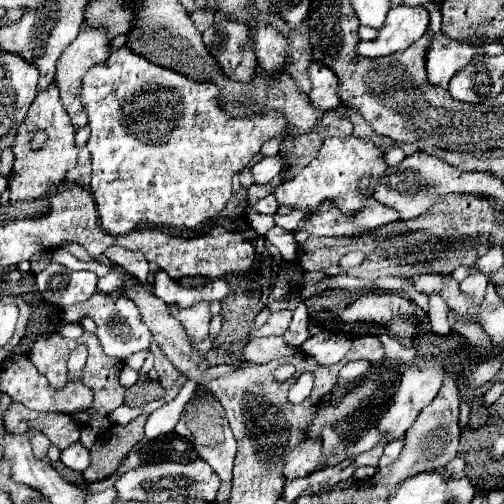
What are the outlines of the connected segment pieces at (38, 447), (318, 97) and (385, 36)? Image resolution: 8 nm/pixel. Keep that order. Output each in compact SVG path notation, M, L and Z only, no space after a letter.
M27 430L27 434L29 434L29 438L31 438L33 456L35 456L37 460L45 460L45 458L47 458L47 450L49 450L49 446L51 446L49 438L47 438L45 434L39 434L39 432L31 432L31 430Z
M313 62L309 66L309 78L313 84L313 90L309 92L313 106L317 106L321 110L331 110L331 108L341 106L341 98L337 94L339 78L331 68L327 68L325 64Z
M395 6L389 10L385 28L373 42L361 42L359 54L377 58L409 48L429 26L429 12L423 6Z

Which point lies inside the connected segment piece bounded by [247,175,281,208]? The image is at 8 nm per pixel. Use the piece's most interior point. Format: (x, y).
(255, 193)

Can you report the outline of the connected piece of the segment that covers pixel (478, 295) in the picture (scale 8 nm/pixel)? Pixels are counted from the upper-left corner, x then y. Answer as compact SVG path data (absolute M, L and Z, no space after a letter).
M473 270L463 282L461 282L461 292L465 296L469 296L473 300L473 304L481 304L485 298L485 290L487 290L487 276L481 274L479 270Z

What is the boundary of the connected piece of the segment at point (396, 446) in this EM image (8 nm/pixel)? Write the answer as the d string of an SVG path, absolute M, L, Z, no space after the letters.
M401 440L389 442L389 444L385 446L385 452L383 452L381 460L379 460L379 466L389 466L389 464L399 456L399 452L401 452Z

